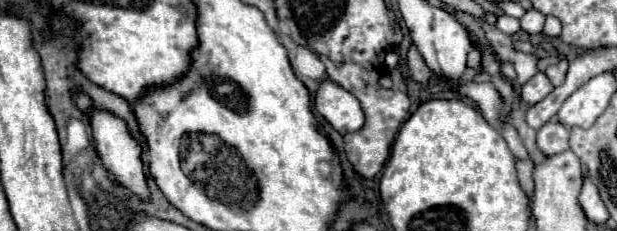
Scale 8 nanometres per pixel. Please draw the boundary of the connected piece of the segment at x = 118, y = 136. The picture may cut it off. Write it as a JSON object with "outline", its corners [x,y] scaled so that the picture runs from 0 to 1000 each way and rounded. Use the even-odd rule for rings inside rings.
{"outline":[[[130,416],[126,424],[126,468],[133,485],[143,485],[149,494],[149,571],[152,571],[152,606],[156,606],[156,649],[159,649],[159,675],[162,675],[162,710],[172,727],[175,762],[201,805],[207,805],[214,831],[220,831],[227,857],[240,866],[243,857],[243,831],[240,831],[240,805],[237,805],[237,771],[233,771],[233,745],[230,745],[230,693],[227,693],[227,632],[220,623],[220,606],[207,580],[204,563],[204,528],[194,519],[191,502],[182,502],[178,485],[169,485],[169,476],[152,476],[149,468],[149,442],[139,424],[139,416]]]}

